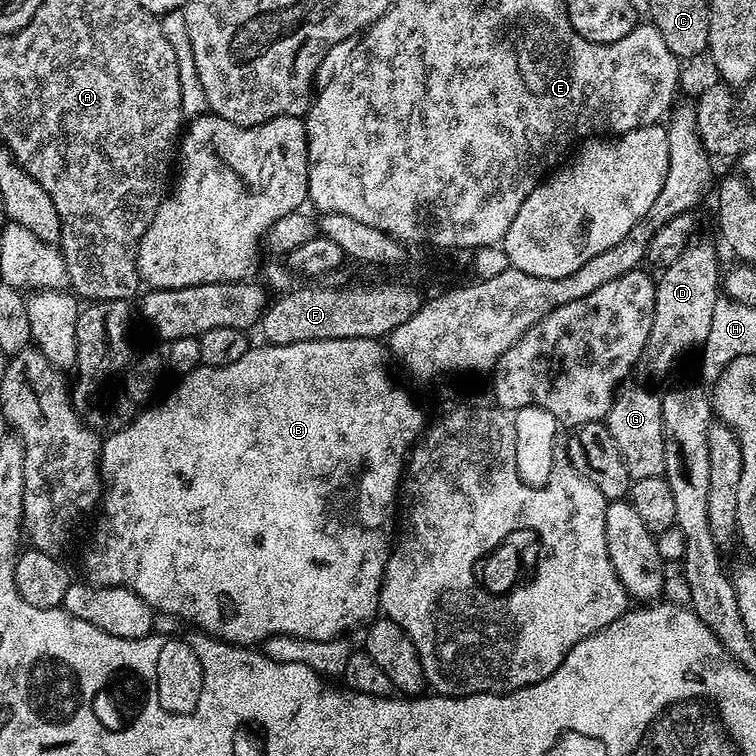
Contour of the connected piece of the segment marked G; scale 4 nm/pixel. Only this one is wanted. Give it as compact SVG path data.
M624 386L616 393L616 401L610 406L606 423L622 450L626 470L633 481L664 475L666 466L666 442L664 441L664 423L662 422L661 397L655 396L648 388L628 388Z

